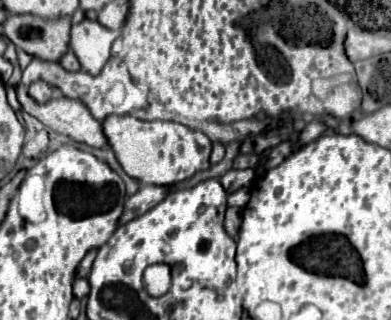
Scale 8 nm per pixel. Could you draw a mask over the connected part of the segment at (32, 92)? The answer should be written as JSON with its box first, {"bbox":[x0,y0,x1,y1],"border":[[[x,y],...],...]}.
{"bbox":[28,81,52,103],"border":[[[36,81],[36,83],[32,83],[30,87],[28,87],[28,95],[34,99],[34,101],[38,101],[38,103],[46,103],[50,97],[52,97],[52,87],[50,85],[46,85],[44,81]]]}

